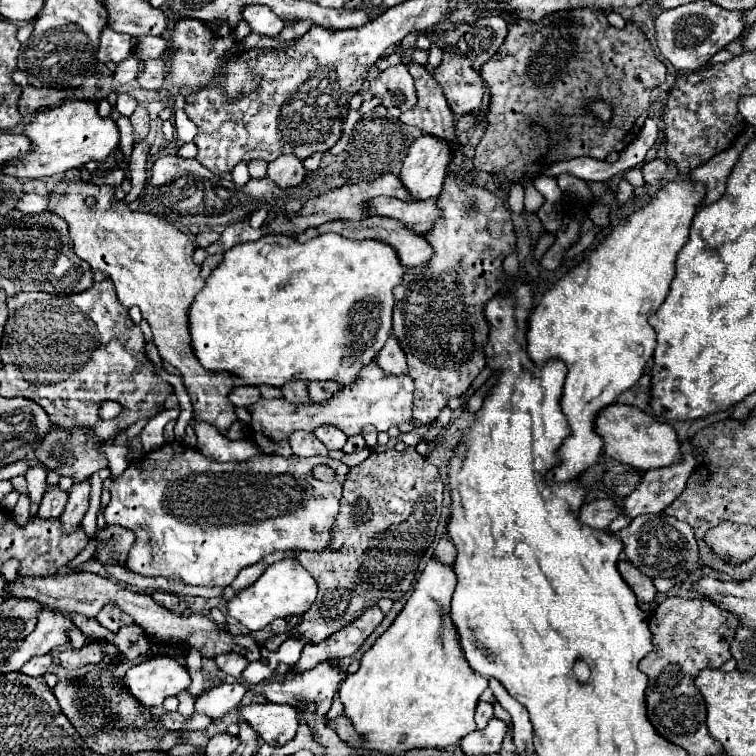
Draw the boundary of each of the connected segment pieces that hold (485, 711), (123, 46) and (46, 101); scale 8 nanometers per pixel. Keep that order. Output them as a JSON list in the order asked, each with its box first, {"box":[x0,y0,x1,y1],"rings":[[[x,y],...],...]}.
[{"box":[476,702,494,730],"rings":[[[478,702],[478,706],[476,706],[476,724],[478,724],[480,730],[488,724],[488,720],[490,720],[492,716],[494,716],[492,704],[490,704],[490,702]]]},{"box":[98,26,132,62],"rings":[[[106,26],[100,34],[100,50],[98,50],[98,60],[100,62],[120,62],[132,54],[132,36],[128,34],[118,34],[110,26]]]},{"box":[18,86,72,116],"rings":[[[26,86],[22,90],[22,96],[18,100],[18,112],[22,116],[26,114],[34,114],[38,110],[62,104],[64,98],[72,94],[70,90],[52,90],[52,88],[34,88],[34,86]]]}]

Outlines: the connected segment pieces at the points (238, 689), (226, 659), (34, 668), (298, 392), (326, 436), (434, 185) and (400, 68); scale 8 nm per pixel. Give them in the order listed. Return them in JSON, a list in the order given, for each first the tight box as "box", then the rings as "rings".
[{"box":[196,686,244,720],"rings":[[[218,686],[210,688],[202,696],[196,698],[196,712],[204,712],[214,720],[222,718],[226,712],[236,708],[244,696],[244,686]]]},{"box":[216,654,248,678],"rings":[[[222,654],[216,658],[216,664],[224,674],[238,678],[242,674],[242,670],[248,666],[248,660],[240,654]]]},{"box":[20,654,52,676],"rings":[[[50,654],[36,656],[36,658],[32,658],[28,664],[24,664],[20,672],[26,674],[26,676],[42,676],[44,672],[48,672],[50,664],[52,664],[52,656],[50,656]]]},{"box":[282,382,312,404],"rings":[[[290,382],[282,388],[282,392],[284,392],[284,398],[290,400],[292,404],[310,404],[312,402],[308,396],[306,382],[294,382],[294,384]]]},{"box":[314,426,346,450],"rings":[[[320,426],[314,430],[314,436],[328,448],[328,450],[342,450],[342,446],[346,444],[346,434],[340,432],[334,426]]]},{"box":[398,134,452,200],"rings":[[[430,134],[420,136],[408,150],[408,156],[402,164],[402,170],[398,174],[398,178],[404,182],[402,186],[416,198],[416,200],[428,200],[428,198],[436,198],[442,192],[442,182],[446,176],[446,170],[450,166],[452,160],[452,148],[450,144],[446,144],[444,140],[438,140]]]},{"box":[370,64,416,112],"rings":[[[404,64],[388,66],[384,72],[380,72],[380,76],[370,82],[370,92],[382,98],[386,108],[396,106],[406,112],[416,104],[414,80]]]}]

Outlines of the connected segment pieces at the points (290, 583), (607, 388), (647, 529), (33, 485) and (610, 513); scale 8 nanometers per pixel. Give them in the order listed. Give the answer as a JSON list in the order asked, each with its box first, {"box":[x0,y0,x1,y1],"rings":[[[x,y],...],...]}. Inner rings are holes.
[{"box":[226,558,316,630],"rings":[[[296,558],[280,560],[266,568],[266,572],[250,584],[250,588],[238,590],[232,600],[228,600],[226,610],[232,618],[244,624],[248,630],[262,630],[276,618],[288,618],[294,614],[304,614],[316,598],[316,580],[302,568]]]},{"box":[528,178,706,480],"rings":[[[690,178],[670,180],[650,198],[648,204],[628,214],[626,220],[622,220],[574,270],[564,274],[534,308],[528,328],[528,354],[536,364],[544,364],[552,356],[564,360],[568,366],[560,404],[564,416],[568,416],[572,434],[564,440],[558,452],[562,462],[548,472],[552,480],[576,480],[584,476],[586,470],[598,460],[602,452],[602,438],[594,432],[594,418],[600,408],[614,404],[620,392],[638,382],[646,362],[652,358],[656,348],[656,332],[648,324],[648,318],[660,308],[668,294],[668,286],[674,278],[676,254],[688,240],[692,218],[704,196],[706,184],[702,182],[694,182]]]},{"box":[618,514,700,578],"rings":[[[644,514],[632,520],[630,526],[618,532],[624,542],[626,558],[646,576],[650,578],[674,578],[680,574],[688,574],[694,568],[700,568],[698,562],[698,544],[694,540],[694,532],[690,524],[682,520],[674,520],[666,514]]]},{"box":[24,454,46,502],"rings":[[[34,454],[30,456],[30,470],[24,474],[26,480],[28,480],[28,496],[32,502],[40,502],[42,500],[42,494],[46,492],[46,468],[34,458]]]},{"box":[580,498,620,530],"rings":[[[612,498],[596,500],[590,504],[584,504],[580,510],[580,520],[592,528],[604,530],[610,526],[610,522],[620,514],[620,506]]]}]

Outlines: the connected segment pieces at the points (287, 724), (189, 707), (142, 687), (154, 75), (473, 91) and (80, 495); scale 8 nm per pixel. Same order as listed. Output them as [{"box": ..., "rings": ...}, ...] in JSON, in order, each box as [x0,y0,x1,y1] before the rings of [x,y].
[{"box":[238,704,300,746],"rings":[[[248,704],[238,708],[238,718],[246,720],[270,746],[284,746],[300,726],[298,710],[290,704]]]},{"box":[177,691,195,718],"rings":[[[187,691],[180,692],[177,695],[179,705],[178,712],[182,714],[185,718],[190,718],[190,716],[194,713],[194,703],[195,698],[193,696],[189,696]]]},{"box":[122,656,190,706],"rings":[[[158,656],[132,666],[122,684],[142,706],[162,706],[166,696],[176,696],[188,688],[190,674],[178,660]]]},{"box":[136,58,166,90],"rings":[[[160,58],[158,60],[140,60],[136,82],[144,90],[160,90],[164,84],[164,72],[166,72],[164,60],[160,60]]]},{"box":[434,52,484,114],"rings":[[[444,52],[442,64],[434,70],[434,80],[440,84],[448,106],[454,114],[470,114],[484,96],[484,82],[470,66],[470,60],[458,52]]]},{"box":[60,482,90,534],"rings":[[[80,482],[80,484],[74,484],[68,492],[68,502],[66,502],[66,508],[60,516],[60,522],[62,522],[62,530],[66,534],[74,532],[80,524],[82,524],[82,518],[88,510],[88,498],[90,498],[90,482]]]}]

